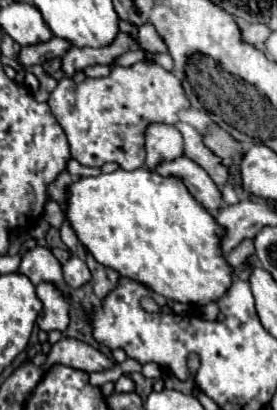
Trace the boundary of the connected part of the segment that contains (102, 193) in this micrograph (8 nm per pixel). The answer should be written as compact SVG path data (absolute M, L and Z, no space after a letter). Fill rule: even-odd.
M146 167L114 173L100 173L96 177L80 177L66 189L66 219L70 221L78 241L92 253L104 267L112 267L122 277L140 281L152 287L154 293L180 303L206 305L216 301L232 283L232 269L220 251L218 225L214 217L202 209L186 191L184 183L176 177L162 177Z

